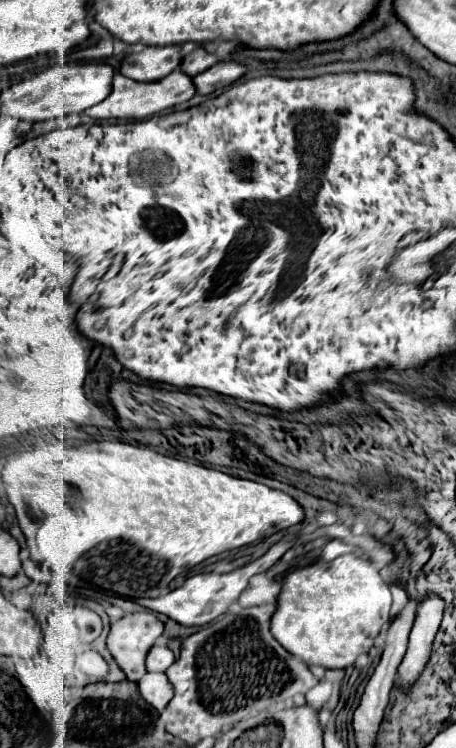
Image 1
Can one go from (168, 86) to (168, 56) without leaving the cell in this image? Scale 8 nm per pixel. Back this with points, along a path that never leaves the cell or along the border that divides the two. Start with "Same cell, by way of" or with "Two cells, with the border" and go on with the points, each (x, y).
Two cells, with the border (118, 72), (125, 75), (125, 77), (130, 77), (132, 80), (147, 82), (163, 79), (171, 71), (180, 68)

